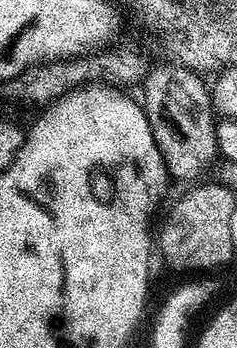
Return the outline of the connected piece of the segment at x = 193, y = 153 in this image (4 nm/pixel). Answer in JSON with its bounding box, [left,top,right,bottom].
[142,64,218,184]

